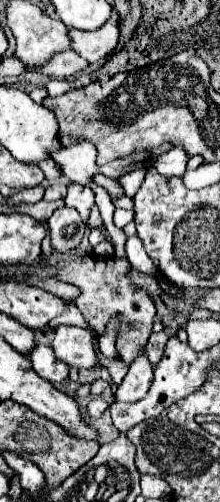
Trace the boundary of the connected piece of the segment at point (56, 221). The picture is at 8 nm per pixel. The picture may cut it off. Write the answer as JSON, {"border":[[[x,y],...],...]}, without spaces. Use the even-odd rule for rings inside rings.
{"border":[[[70,207],[56,209],[54,215],[48,219],[48,229],[52,249],[60,253],[76,251],[82,237],[86,237],[86,225],[82,223],[78,211]]]}

